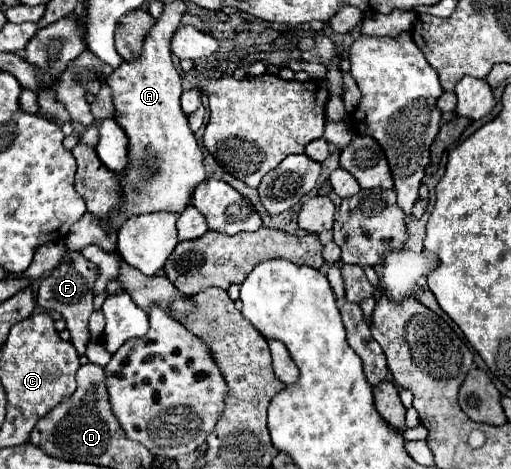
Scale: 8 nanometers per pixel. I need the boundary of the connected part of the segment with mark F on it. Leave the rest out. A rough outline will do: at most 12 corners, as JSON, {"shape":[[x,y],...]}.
{"shape":[[66,251],[38,305],[62,313],[84,355],[96,265]]}

